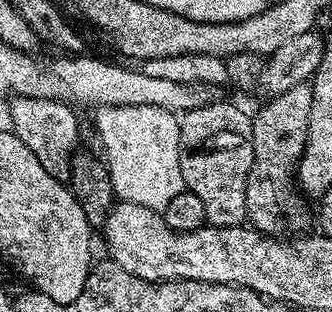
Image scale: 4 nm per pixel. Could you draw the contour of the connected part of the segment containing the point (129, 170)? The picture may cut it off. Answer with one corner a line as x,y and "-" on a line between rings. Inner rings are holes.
119,103
95,108
94,121
104,147
104,161
119,200
162,211
184,188
180,159
180,124
175,112
150,105

